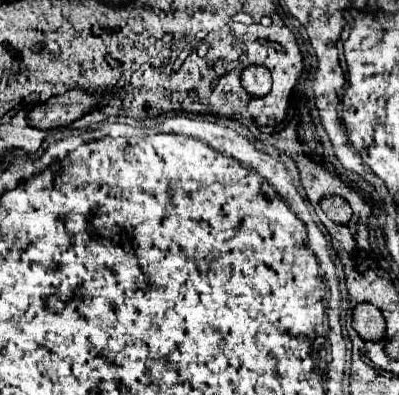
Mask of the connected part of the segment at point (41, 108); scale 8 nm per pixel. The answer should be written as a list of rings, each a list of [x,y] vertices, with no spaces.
[[[72,89],[48,99],[46,103],[36,105],[28,113],[26,121],[30,127],[36,127],[36,129],[58,129],[80,119],[82,115],[92,111],[92,107],[98,103],[100,99],[94,99],[92,93]]]

